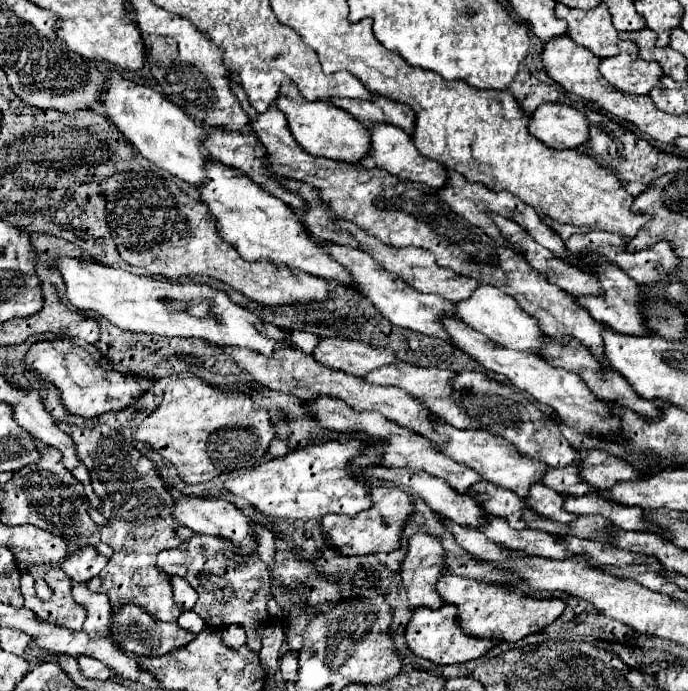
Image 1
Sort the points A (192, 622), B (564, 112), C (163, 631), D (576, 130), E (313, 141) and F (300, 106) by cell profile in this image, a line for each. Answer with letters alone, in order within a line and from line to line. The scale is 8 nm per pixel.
A
B D
C
E F

